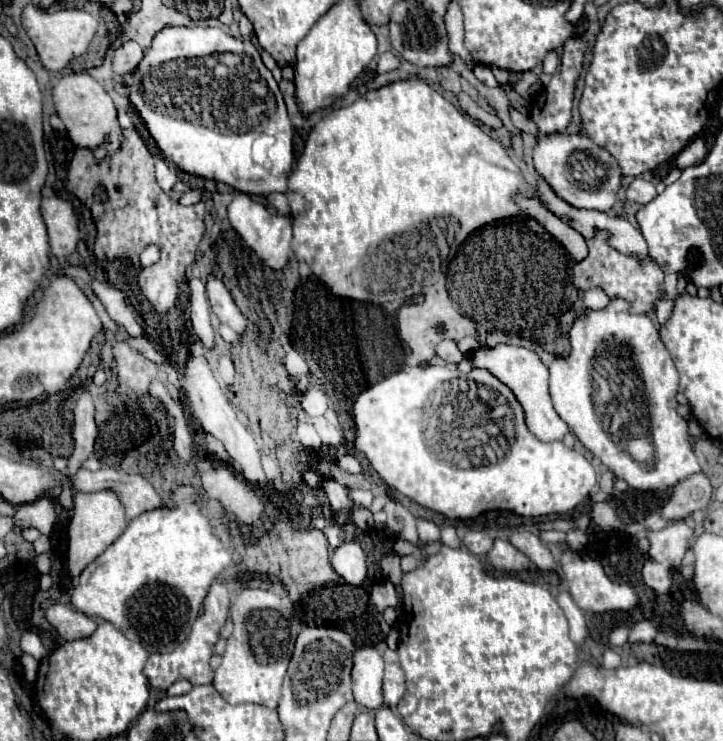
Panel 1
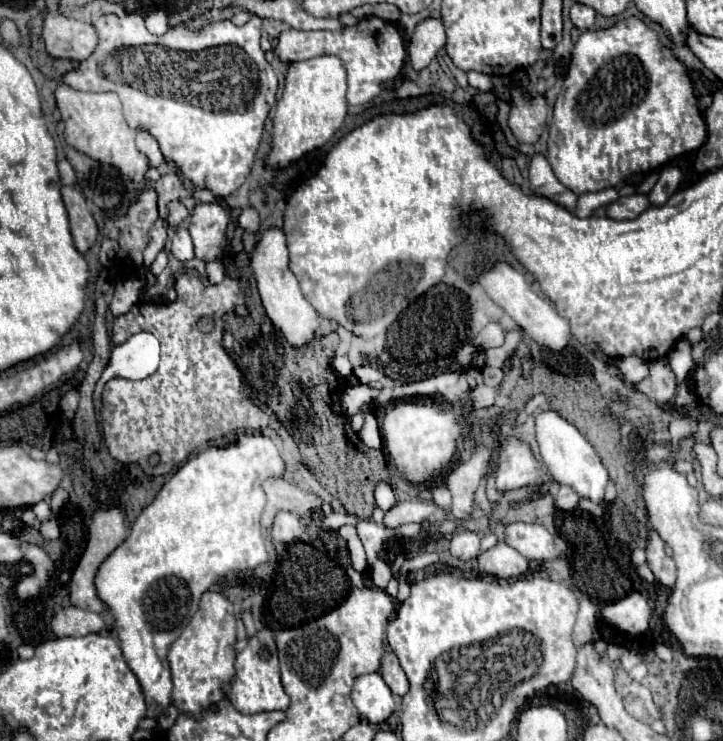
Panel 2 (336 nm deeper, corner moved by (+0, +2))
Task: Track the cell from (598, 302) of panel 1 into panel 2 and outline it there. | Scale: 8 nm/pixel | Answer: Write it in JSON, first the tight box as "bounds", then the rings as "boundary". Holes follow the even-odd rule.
{"bounds":[612,355,648,383],"boundary":[[[630,355],[630,357],[616,357],[612,359],[616,363],[616,367],[622,371],[622,375],[636,383],[636,381],[642,381],[646,375],[648,375],[648,365],[644,359],[636,357],[636,355]]]}

